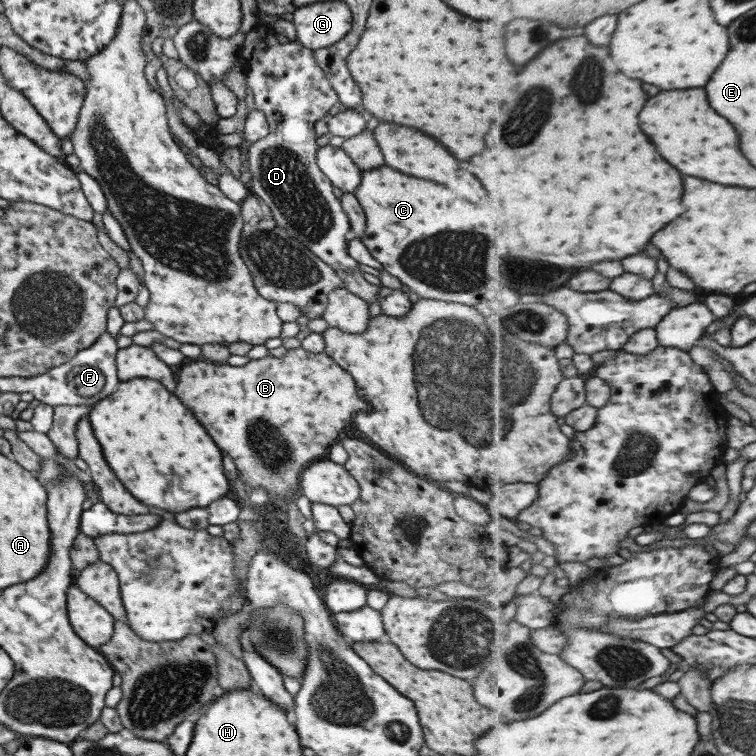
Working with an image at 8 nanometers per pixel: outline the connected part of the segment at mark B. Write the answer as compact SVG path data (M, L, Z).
M301 347L286 350L280 358L266 355L249 359L242 366L193 361L180 368L173 394L193 412L213 442L225 450L243 484L250 491L257 488L265 491L267 498L273 498L272 506L282 510L286 500L299 493L301 472L315 461L326 458L339 430L352 421L355 412L367 412L370 408L357 396L354 380L345 369L324 352L315 354Z

